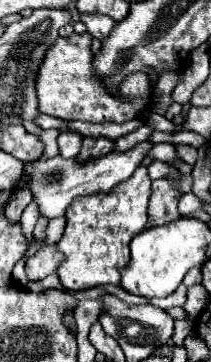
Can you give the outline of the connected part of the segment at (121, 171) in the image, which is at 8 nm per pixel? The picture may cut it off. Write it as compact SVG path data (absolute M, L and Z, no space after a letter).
M145 140L127 152L113 150L107 156L101 156L97 160L87 160L87 162L79 162L77 158L63 158L63 156L35 160L35 162L25 164L23 176L19 178L19 184L21 182L29 184L29 190L33 194L33 202L37 204L39 214L51 220L57 216L65 216L65 210L69 208L69 204L77 196L89 196L95 192L109 192L115 184L127 180L135 172L135 168L141 164L141 160L149 154L151 148L153 148L153 142Z

